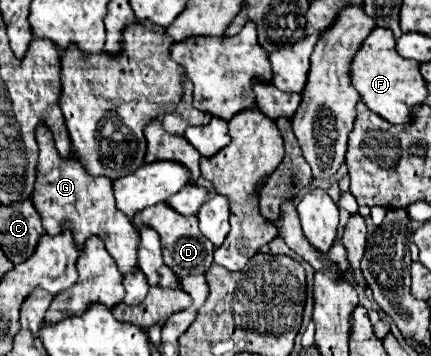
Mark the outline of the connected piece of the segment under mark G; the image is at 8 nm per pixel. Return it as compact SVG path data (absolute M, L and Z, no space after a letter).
M42 124L36 130L36 140L40 146L40 158L32 202L42 218L46 232L60 234L64 230L64 224L70 222L70 232L74 236L78 250L84 248L84 240L88 240L90 236L100 236L122 276L134 272L138 268L138 232L132 226L130 218L116 208L112 182L104 176L100 178L90 176L76 156L60 158L60 154L54 148L52 132Z

